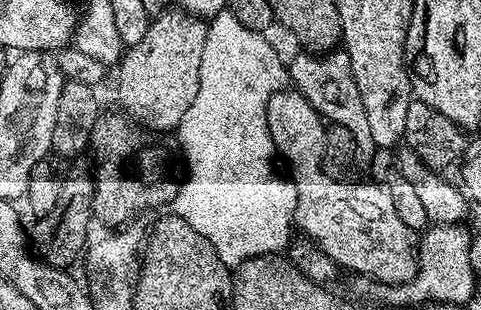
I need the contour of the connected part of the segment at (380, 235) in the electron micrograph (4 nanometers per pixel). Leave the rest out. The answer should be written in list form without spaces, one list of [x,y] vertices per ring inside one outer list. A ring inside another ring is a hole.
[[[295,89],[276,91],[270,97],[266,109],[266,125],[269,140],[282,158],[288,162],[290,178],[294,188],[294,223],[301,236],[307,237],[321,251],[325,251],[337,268],[358,271],[369,280],[382,284],[410,282],[415,277],[417,260],[417,232],[412,231],[398,217],[394,201],[390,201],[387,186],[376,183],[356,183],[330,178],[322,169],[325,120],[306,101],[306,97]]]

